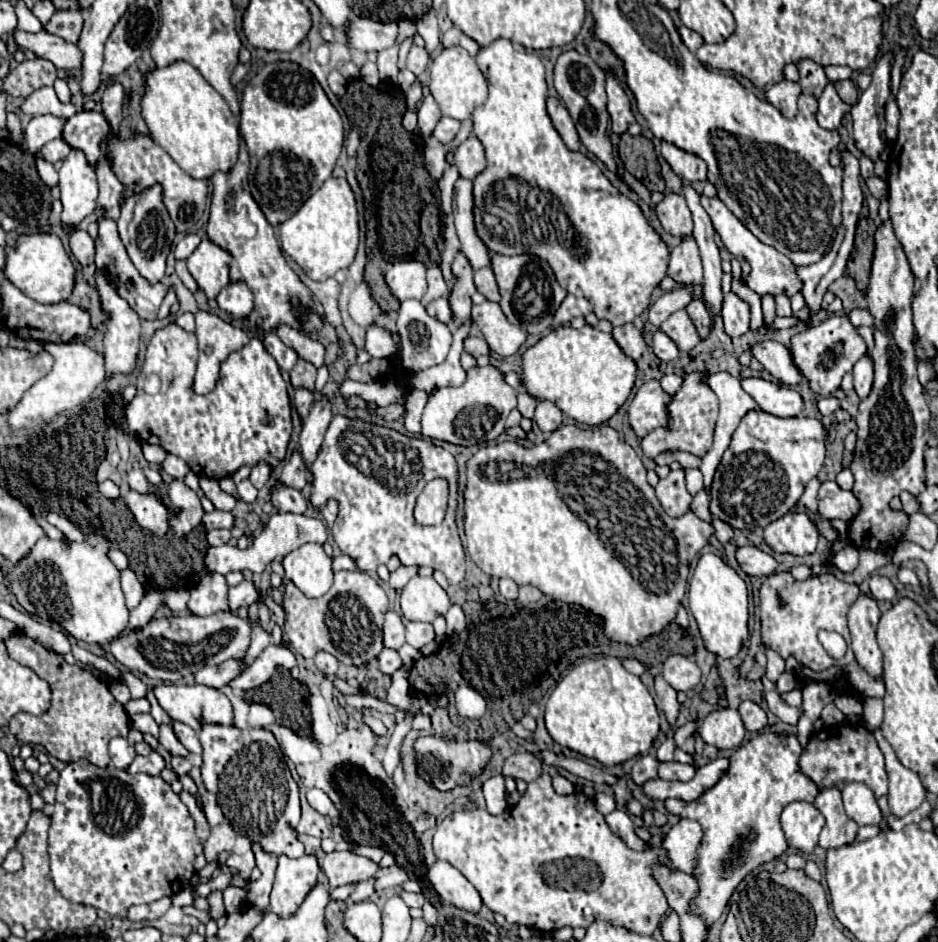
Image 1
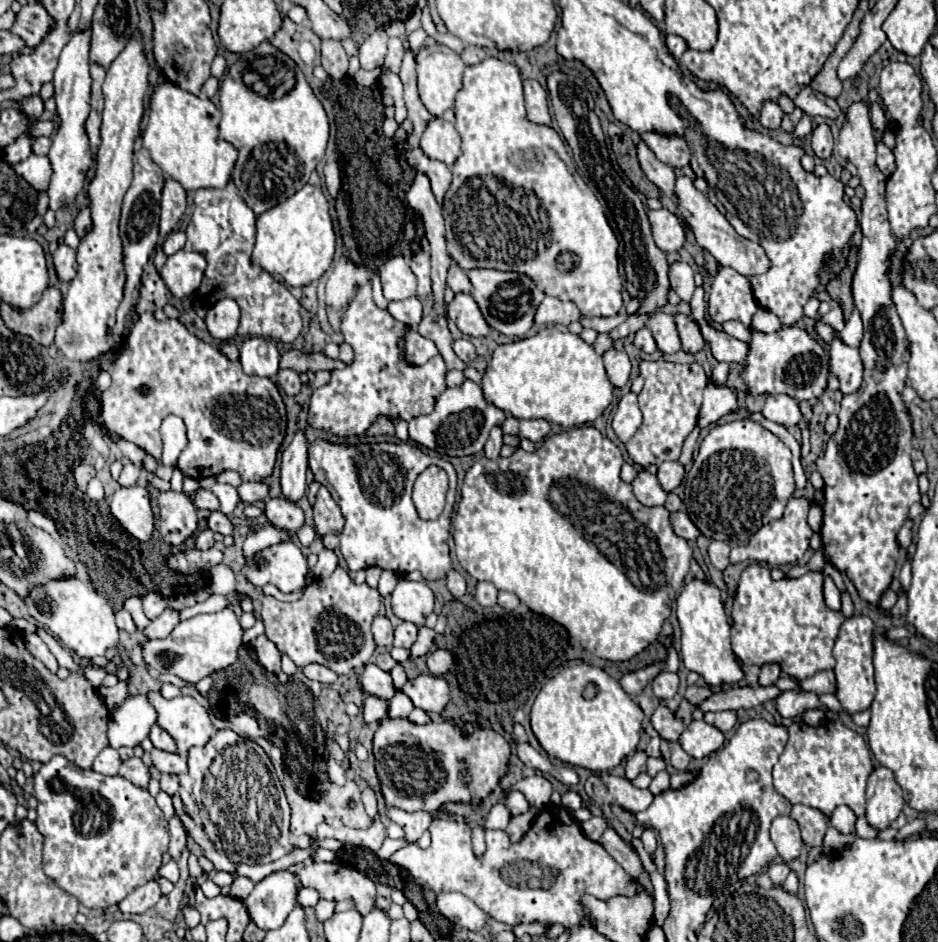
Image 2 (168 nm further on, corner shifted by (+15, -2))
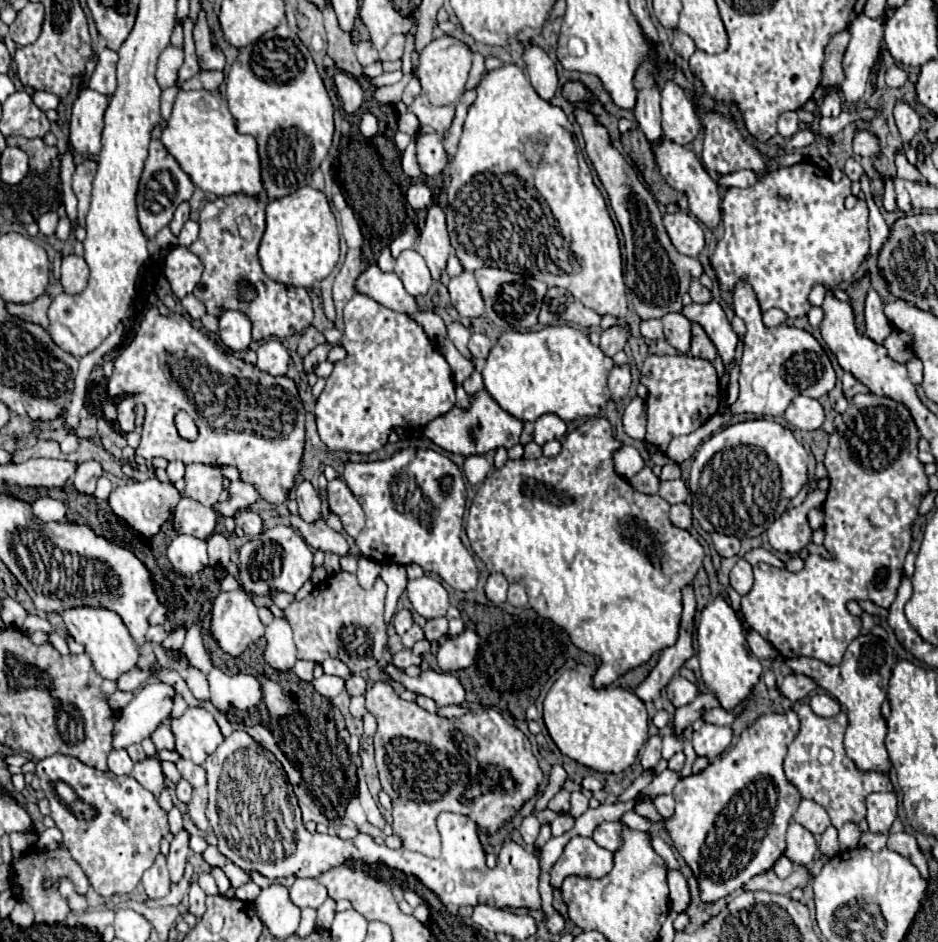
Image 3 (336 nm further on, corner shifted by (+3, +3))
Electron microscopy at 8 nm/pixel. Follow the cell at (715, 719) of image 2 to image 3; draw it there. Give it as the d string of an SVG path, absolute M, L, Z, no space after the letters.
M716 707L716 709L710 709L702 715L702 719L706 723L714 723L714 725L732 725L734 719L738 717L736 711L724 711L722 707Z

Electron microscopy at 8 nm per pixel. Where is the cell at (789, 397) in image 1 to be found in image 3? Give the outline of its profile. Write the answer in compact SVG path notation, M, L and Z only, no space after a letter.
M798 395L788 405L788 409L784 413L784 419L790 425L798 427L798 429L814 431L814 429L818 429L824 423L824 409L822 409L822 405L816 399Z

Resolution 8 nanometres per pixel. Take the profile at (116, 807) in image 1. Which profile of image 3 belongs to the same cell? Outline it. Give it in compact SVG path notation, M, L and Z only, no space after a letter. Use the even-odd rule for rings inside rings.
M62 753L38 761L36 773L42 791L50 801L50 817L64 835L62 847L66 847L72 859L84 869L94 891L102 897L132 893L144 871L150 869L160 855L162 837L170 833L168 813L158 805L158 799L130 775L118 777L110 771L96 771L94 767L80 763L80 759ZM56 781L68 783L78 799L92 807L94 817L84 819L82 815L76 815L58 797L54 789Z

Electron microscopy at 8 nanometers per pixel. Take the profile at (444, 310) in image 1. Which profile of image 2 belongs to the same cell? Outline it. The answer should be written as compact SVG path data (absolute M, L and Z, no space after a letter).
M416 296L400 300L400 302L388 302L388 312L398 322L404 322L412 328L416 328L416 324L420 324L420 320L422 320L422 304Z

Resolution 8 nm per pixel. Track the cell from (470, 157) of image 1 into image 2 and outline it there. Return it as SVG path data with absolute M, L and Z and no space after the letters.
M432 118L422 132L420 148L428 158L452 166L456 156L460 156L460 136L452 122L446 122L444 118Z

